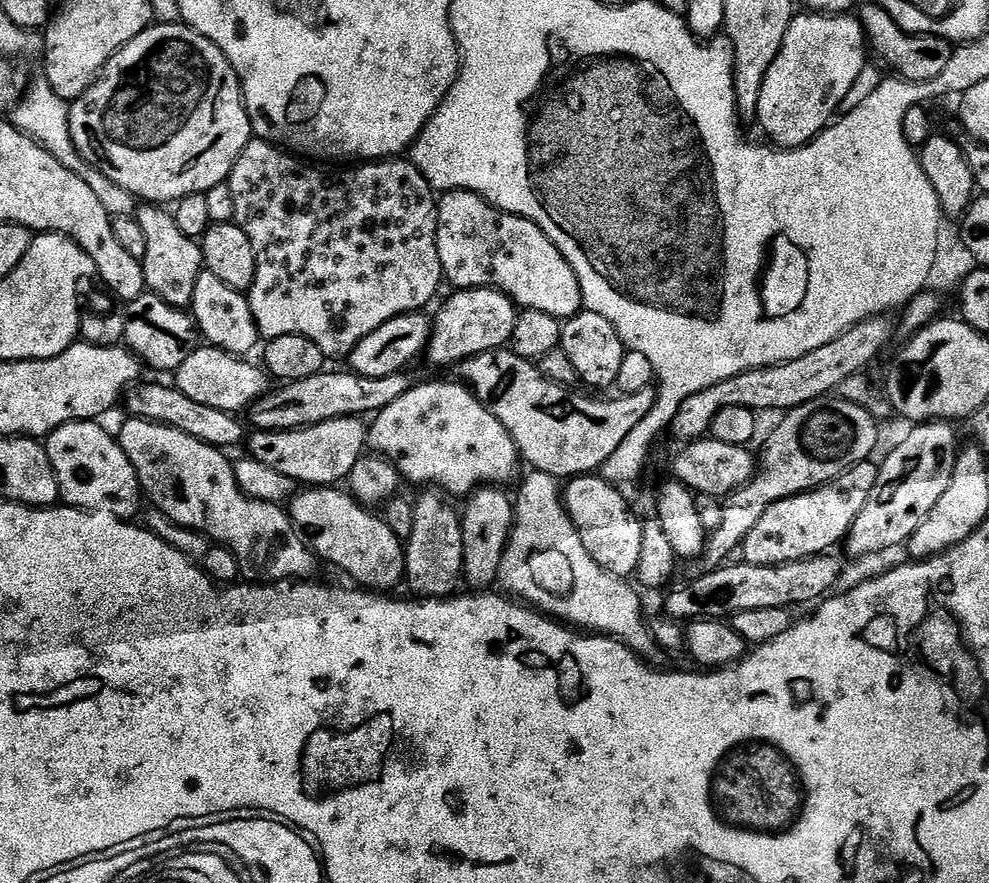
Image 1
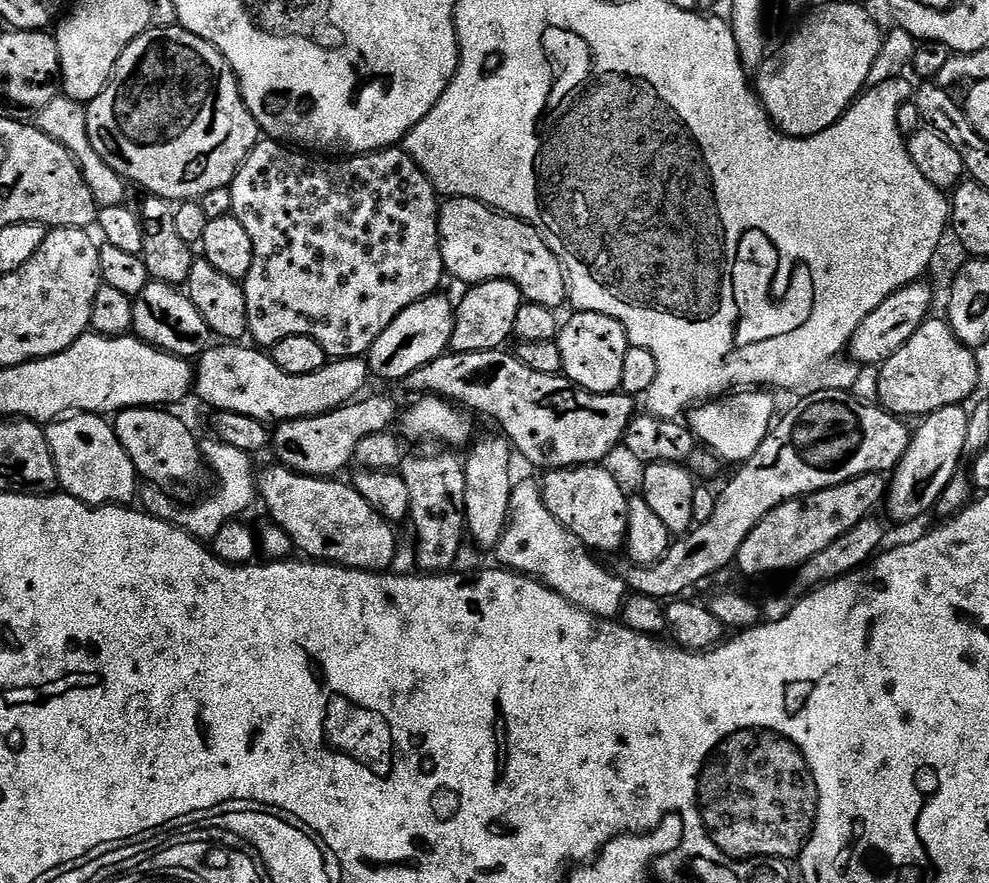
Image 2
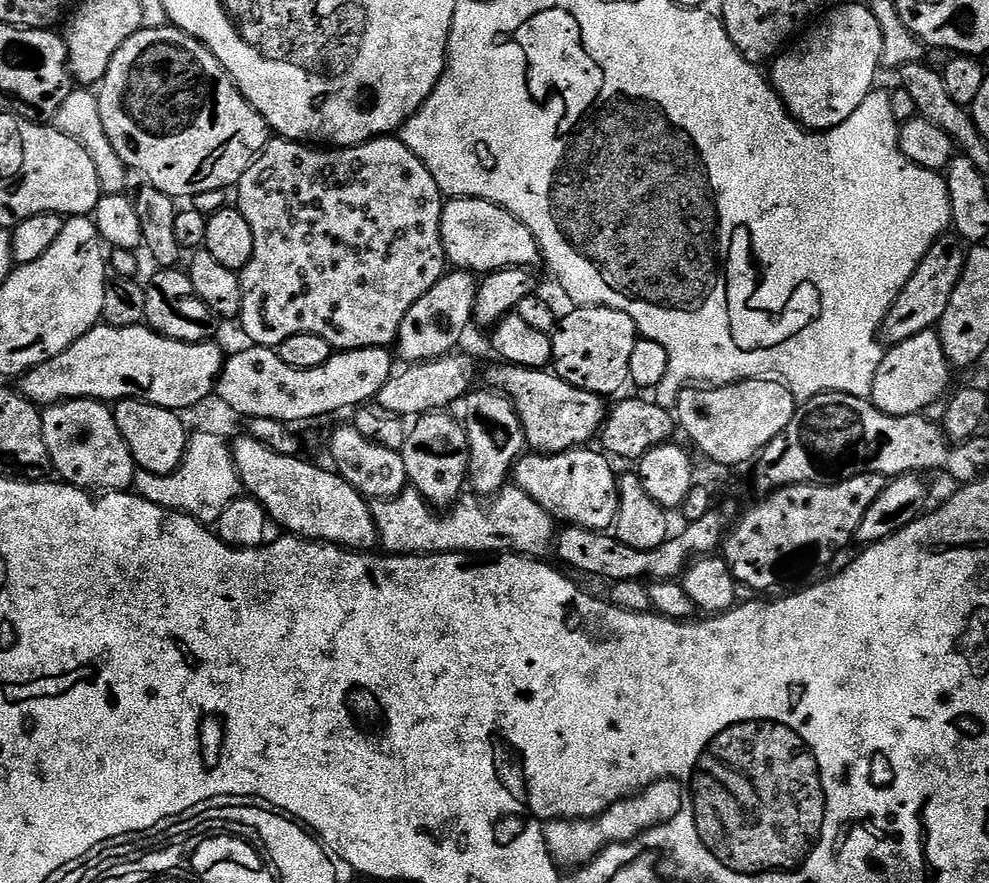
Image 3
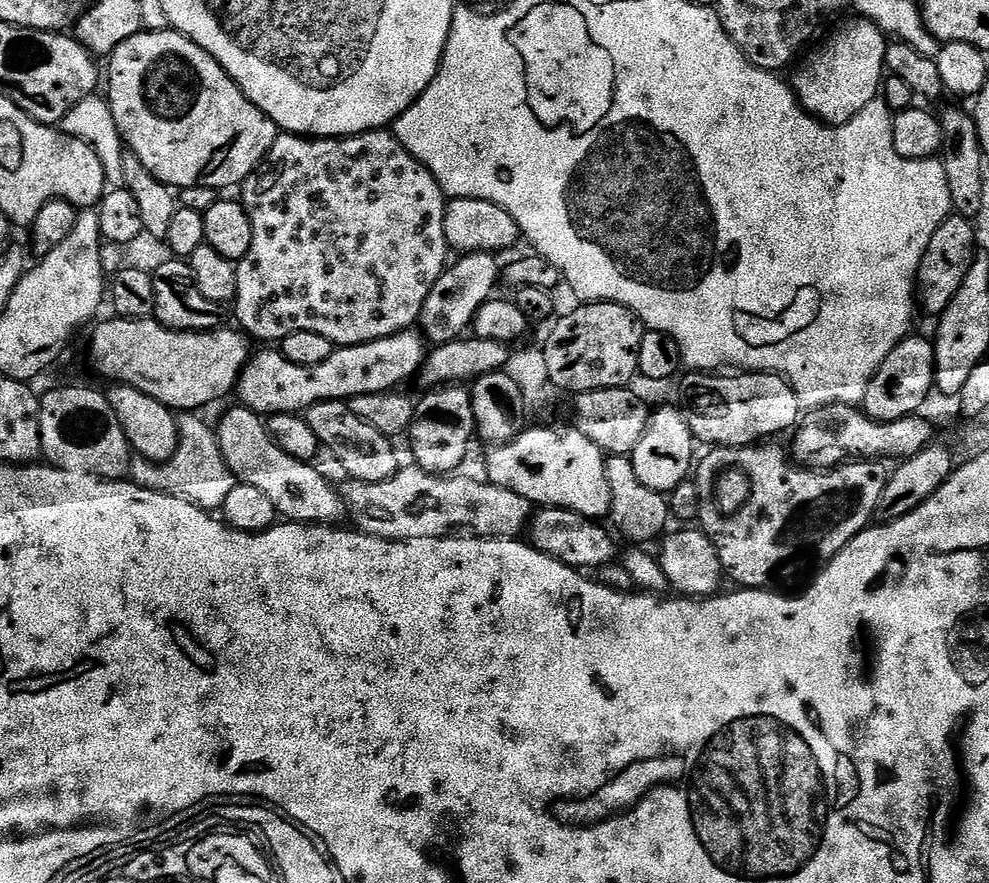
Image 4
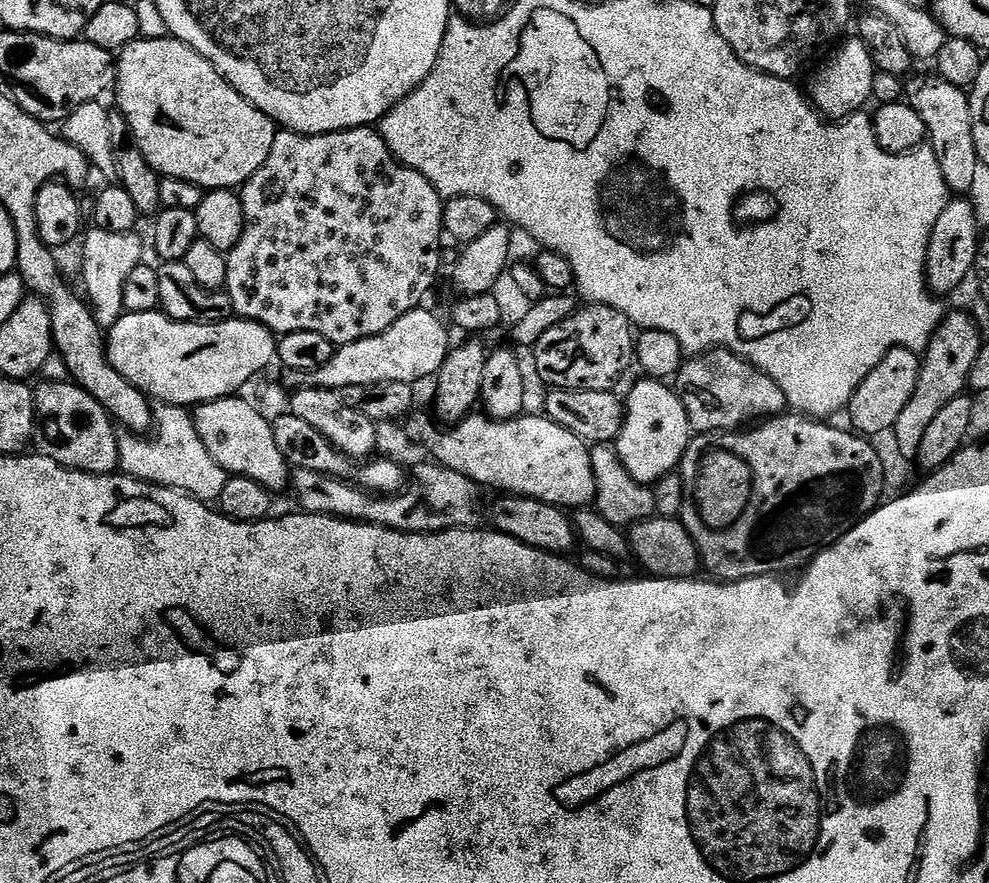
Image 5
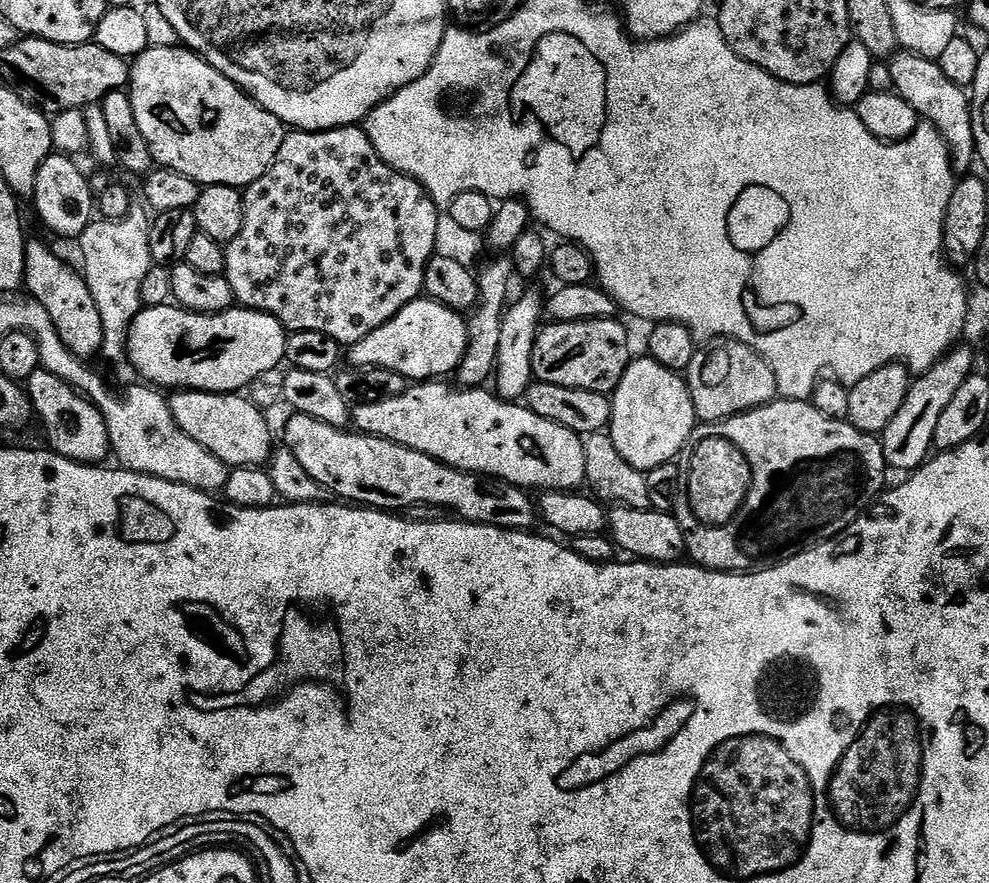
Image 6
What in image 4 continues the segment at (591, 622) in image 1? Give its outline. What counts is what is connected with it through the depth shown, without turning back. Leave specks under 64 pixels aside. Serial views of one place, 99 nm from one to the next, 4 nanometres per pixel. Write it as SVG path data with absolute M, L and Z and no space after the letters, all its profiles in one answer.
M415 466L401 467L386 482L358 482L351 478L345 479L344 485L339 485L340 497L344 499L345 513L350 517L357 529L365 536L382 538L383 540L413 540L414 538L438 538L461 535L477 540L514 540L521 535L520 531L527 529L530 517L533 515L533 505L529 504L522 494L514 494L514 490L506 490L500 484L483 482L479 484L464 474L437 474L427 472Z

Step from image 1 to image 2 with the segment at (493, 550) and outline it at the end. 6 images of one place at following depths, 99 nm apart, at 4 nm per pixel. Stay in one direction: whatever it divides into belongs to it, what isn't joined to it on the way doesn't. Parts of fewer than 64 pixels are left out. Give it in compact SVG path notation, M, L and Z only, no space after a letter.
M484 436L480 441L467 449L468 456L464 460L466 474L466 502L464 503L464 522L467 535L480 548L495 549L508 529L508 515L510 515L510 498L514 487L512 476L512 456L514 449L508 442L507 436Z

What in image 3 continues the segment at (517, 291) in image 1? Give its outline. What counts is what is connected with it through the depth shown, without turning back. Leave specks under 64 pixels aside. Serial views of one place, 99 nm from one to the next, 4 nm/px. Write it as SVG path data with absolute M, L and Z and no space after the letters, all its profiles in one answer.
M452 198L445 203L440 223L442 246L453 269L473 274L500 272L503 268L527 268L540 264L540 247L527 226L514 214L485 200Z

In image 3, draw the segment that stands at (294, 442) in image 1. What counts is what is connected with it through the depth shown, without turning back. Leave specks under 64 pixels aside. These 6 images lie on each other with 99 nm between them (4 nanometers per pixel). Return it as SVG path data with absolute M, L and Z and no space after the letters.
M449 354L438 360L426 360L423 364L410 364L401 367L382 386L375 403L383 411L401 418L419 418L430 412L447 409L447 404L455 405L463 400L467 392L473 391L476 380L476 364L468 356Z

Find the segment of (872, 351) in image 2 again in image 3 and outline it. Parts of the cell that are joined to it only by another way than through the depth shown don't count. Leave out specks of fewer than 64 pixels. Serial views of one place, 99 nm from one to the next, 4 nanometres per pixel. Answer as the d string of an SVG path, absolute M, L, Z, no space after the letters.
M952 234L940 236L930 250L926 250L910 282L902 286L898 298L894 298L894 306L890 306L884 319L882 336L889 345L901 344L906 342L906 338L914 338L914 334L922 334L939 325L942 314L946 314L950 294L954 294L954 286L958 286L958 278L962 278L965 255L965 245Z

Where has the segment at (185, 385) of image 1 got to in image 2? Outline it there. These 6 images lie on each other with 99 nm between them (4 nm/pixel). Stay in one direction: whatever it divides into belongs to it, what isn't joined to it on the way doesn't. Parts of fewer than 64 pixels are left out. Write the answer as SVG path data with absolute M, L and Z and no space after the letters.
M220 342L198 357L198 363L194 368L194 392L216 412L246 414L250 418L265 422L283 422L307 416L320 416L323 412L332 412L335 408L352 403L365 391L363 388L367 386L368 380L370 381L368 361L364 358L333 359L325 364L322 370L314 370L314 374L286 374L286 370L282 370L282 366L278 366L267 351L256 346L247 348L246 345L247 343L244 342Z

